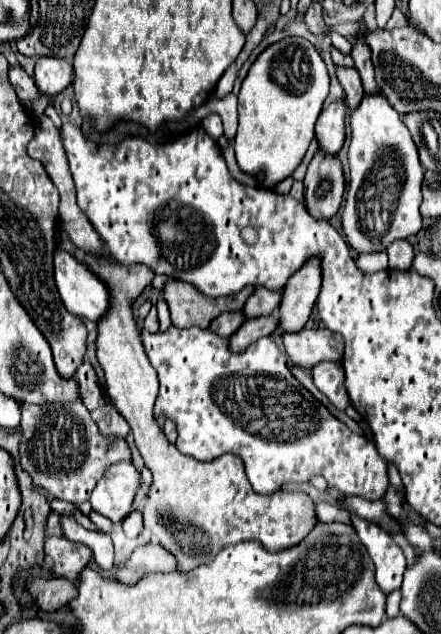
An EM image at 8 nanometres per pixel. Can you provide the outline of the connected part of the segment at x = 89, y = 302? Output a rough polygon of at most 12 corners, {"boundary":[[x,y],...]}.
{"boundary":[[55,251],[55,283],[69,313],[97,323],[111,293],[85,263]]}

